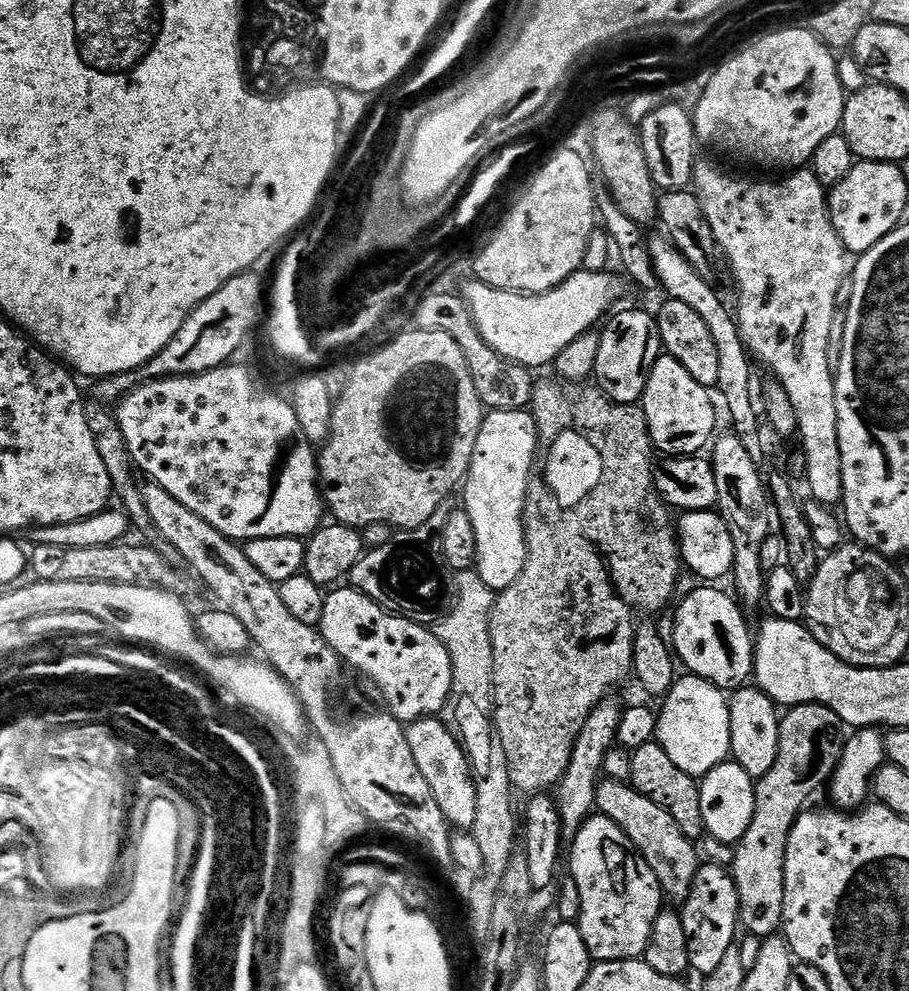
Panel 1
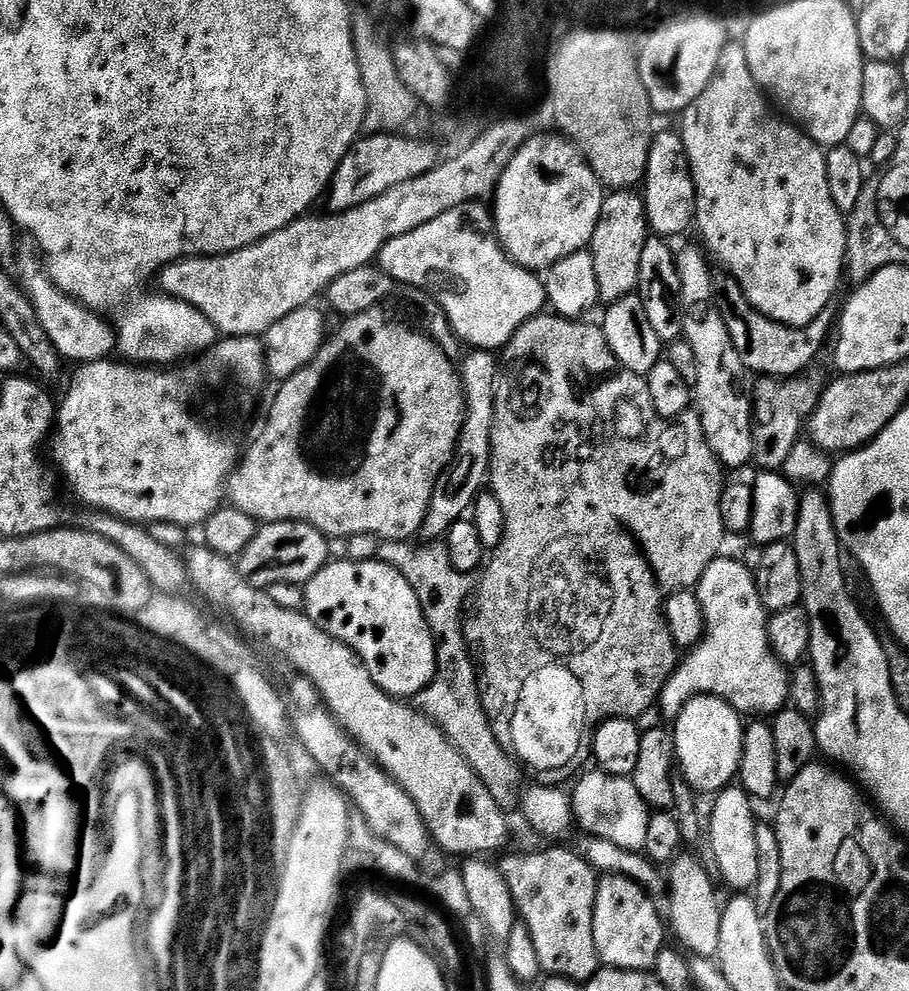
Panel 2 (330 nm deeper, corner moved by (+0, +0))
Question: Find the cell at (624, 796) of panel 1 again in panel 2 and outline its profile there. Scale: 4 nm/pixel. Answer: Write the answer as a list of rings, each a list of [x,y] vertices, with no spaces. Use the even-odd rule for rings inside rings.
[[[677,855],[666,868],[666,918],[670,923],[671,933],[673,930],[685,953],[714,958],[719,950],[722,914],[720,901],[714,894],[715,883],[703,868],[698,855],[684,855]]]

